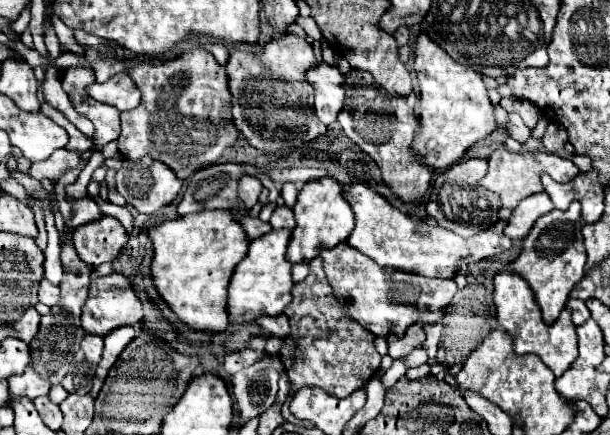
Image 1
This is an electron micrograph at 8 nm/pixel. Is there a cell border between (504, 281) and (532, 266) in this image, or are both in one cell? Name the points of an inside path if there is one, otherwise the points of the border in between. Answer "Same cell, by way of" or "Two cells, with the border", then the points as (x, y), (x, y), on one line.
Two cells, with the border (510, 264), (517, 274), (520, 274), (529, 282), (529, 286), (535, 292), (535, 298), (537, 299), (537, 304), (541, 307), (545, 322)

